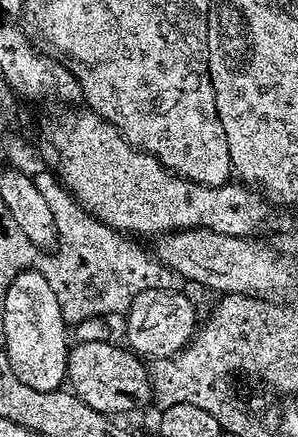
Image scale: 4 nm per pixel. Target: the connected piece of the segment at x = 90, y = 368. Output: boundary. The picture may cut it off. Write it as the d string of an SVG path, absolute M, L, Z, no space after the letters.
M114 341L75 342L74 348L64 355L64 379L84 405L92 405L101 415L119 417L130 411L134 403L142 407L151 402L150 373L147 364L125 346L117 347Z

